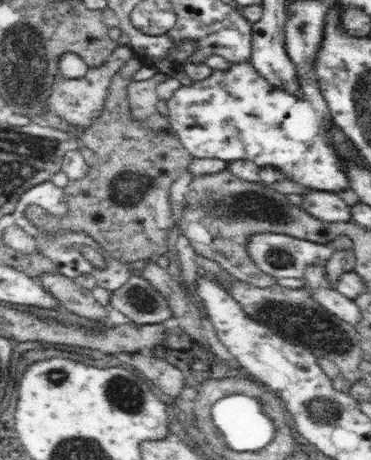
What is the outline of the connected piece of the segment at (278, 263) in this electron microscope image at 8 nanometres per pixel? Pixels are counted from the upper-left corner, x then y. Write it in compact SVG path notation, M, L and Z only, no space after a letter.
M262 232L255 233L249 237L247 252L253 263L264 273L275 278L294 277L294 279L300 279L305 276L305 271L310 265L327 262L332 257L334 249L327 244L298 239L288 234Z

